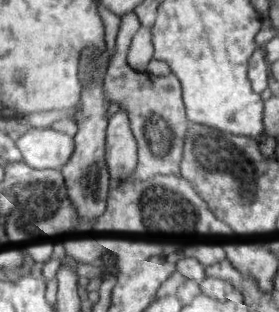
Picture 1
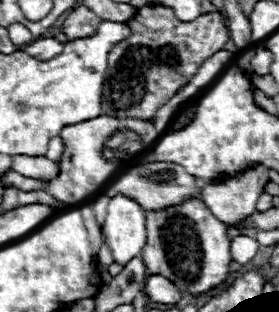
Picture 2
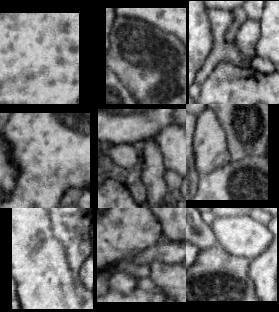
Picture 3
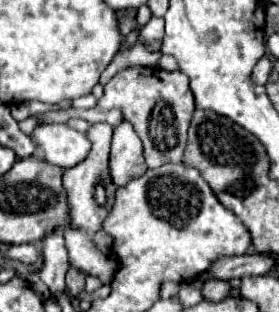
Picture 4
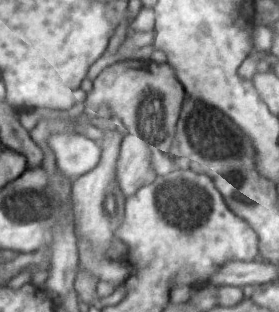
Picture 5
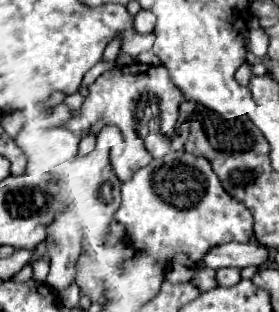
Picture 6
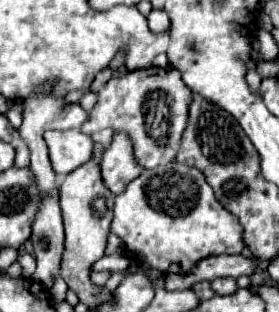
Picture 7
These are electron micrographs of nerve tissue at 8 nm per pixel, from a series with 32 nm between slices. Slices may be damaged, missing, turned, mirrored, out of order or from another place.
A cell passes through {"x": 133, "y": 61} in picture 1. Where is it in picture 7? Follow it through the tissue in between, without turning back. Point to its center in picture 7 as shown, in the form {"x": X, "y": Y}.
{"x": 158, "y": 20}

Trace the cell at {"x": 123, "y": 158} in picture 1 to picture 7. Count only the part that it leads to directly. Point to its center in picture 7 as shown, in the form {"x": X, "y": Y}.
{"x": 119, "y": 169}

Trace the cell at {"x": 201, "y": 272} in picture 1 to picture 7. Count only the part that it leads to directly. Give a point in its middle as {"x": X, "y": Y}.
{"x": 222, "y": 286}

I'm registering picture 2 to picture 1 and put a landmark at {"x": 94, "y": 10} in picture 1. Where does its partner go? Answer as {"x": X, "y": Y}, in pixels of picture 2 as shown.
{"x": 1, "y": 217}

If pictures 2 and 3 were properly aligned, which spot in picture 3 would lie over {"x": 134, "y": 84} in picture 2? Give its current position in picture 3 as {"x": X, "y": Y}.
{"x": 143, "y": 54}

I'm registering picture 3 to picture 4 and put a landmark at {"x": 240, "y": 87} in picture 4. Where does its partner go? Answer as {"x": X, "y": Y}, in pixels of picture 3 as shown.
{"x": 66, "y": 291}

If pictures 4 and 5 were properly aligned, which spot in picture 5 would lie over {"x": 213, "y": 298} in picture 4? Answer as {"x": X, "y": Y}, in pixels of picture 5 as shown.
{"x": 223, "y": 305}

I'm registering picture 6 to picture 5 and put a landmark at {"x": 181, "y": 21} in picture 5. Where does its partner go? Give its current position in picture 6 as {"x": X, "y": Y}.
{"x": 179, "y": 26}

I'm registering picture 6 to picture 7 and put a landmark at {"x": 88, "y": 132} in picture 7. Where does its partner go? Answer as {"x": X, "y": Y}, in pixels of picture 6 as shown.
{"x": 76, "y": 130}

